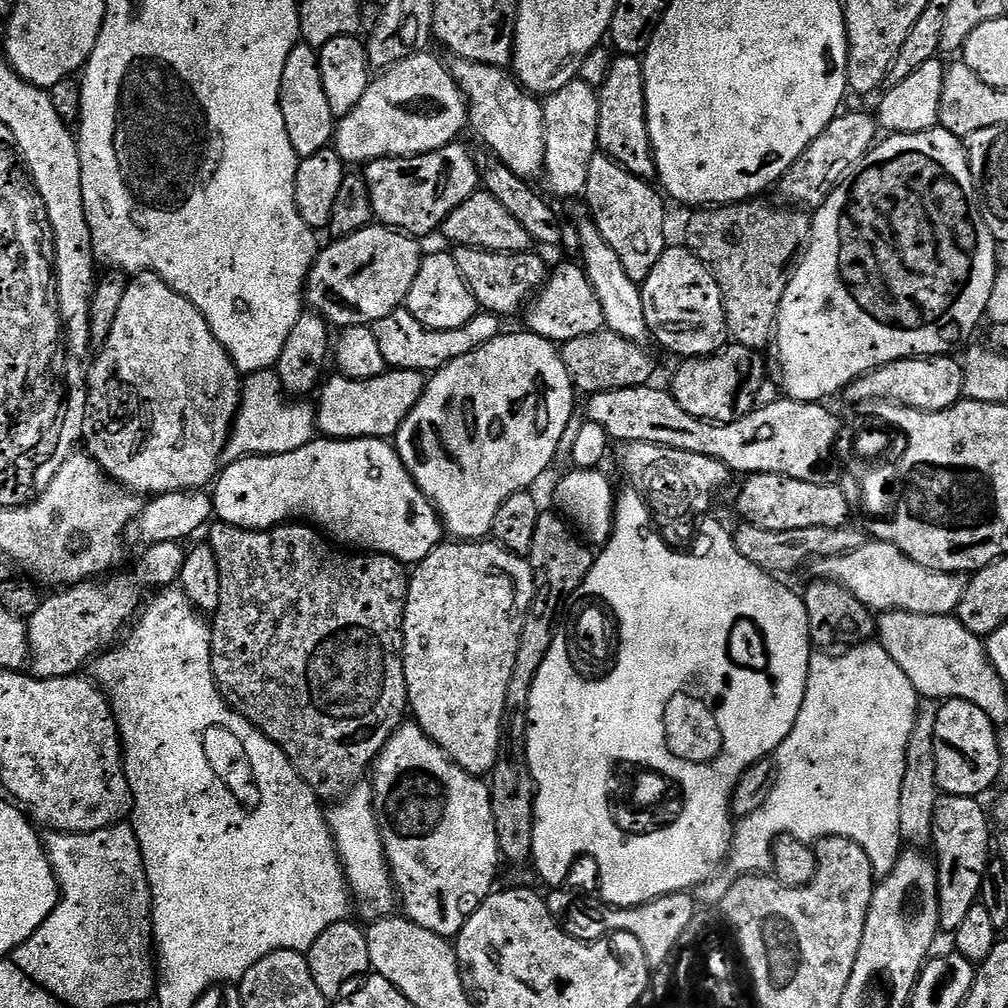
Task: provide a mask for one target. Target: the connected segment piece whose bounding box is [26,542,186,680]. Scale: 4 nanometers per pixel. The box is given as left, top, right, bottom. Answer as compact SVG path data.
M183 543L154 544L144 554L136 564L136 576L112 574L103 582L74 584L41 599L40 609L26 621L31 675L37 680L77 675L83 664L91 665L101 652L113 647L121 639L120 631L137 619L145 603L144 588L163 590L179 581L186 555Z

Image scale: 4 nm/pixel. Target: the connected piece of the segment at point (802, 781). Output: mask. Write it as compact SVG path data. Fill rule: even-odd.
M880 643L857 644L836 655L829 654L824 650L817 651L808 667L808 681L806 682L806 694L802 698L802 710L798 710L798 718L794 722L790 734L786 734L786 738L774 753L774 787L770 790L768 802L758 810L754 810L754 814L743 817L735 825L732 833L732 847L726 861L726 870L717 872L712 879L694 889L694 899L697 905L718 906L726 898L726 890L730 890L730 886L734 886L734 882L739 877L771 873L772 843L779 836L792 836L796 840L805 842L819 842L831 836L841 836L847 840L853 840L858 846L862 846L862 850L866 850L872 863L872 871L876 873L877 877L888 876L890 870L894 870L902 851L900 827L898 826L898 797L902 794L902 774L906 774L906 746L910 742L910 734L914 730L914 722L916 721L916 712L920 709L921 703L921 697L916 695L910 678L906 678L906 674L902 674L898 662L894 662L894 658L890 658L890 654L886 654L886 650Z

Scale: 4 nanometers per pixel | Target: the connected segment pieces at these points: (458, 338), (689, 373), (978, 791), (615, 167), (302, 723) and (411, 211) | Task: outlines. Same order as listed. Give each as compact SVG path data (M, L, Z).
M407 310L391 312L386 318L379 320L377 324L371 325L374 338L378 338L378 346L382 349L382 358L386 358L389 369L400 369L402 371L416 371L423 374L439 372L448 364L453 364L458 358L478 350L486 342L490 342L495 336L501 335L501 317L492 312L477 311L476 316L466 326L458 330L430 330L418 322Z
M732 342L715 356L688 358L672 376L672 397L694 418L710 424L729 424L746 418L757 407L764 388L763 351Z
M946 700L937 707L934 726L934 762L936 784L945 796L983 797L983 792L1000 778L1000 738L997 725L974 702Z
M598 154L590 162L590 174L586 174L586 186L583 199L588 199L590 219L596 225L598 234L606 238L610 250L618 254L622 270L638 285L650 278L650 270L658 258L662 258L666 241L664 241L664 204L663 195L649 181L630 174L614 158Z
M219 522L213 523L211 528L212 533L206 536L206 540L212 545L214 558L218 558L218 578L222 578L218 610L210 620L212 669L218 690L224 701L239 716L246 717L263 736L280 747L286 758L290 758L294 770L298 770L300 777L321 801L339 802L365 779L386 741L405 723L406 713L409 711L404 673L404 611L408 601L409 569L392 556L349 554L347 551L337 550L317 529L303 522L281 524L279 528L270 528L267 532L251 532Z
M463 142L446 145L430 153L412 157L384 157L367 163L362 175L370 190L373 217L383 227L395 228L396 231L405 233L413 238L425 238L431 232L441 231L444 219L462 202L466 202L478 191L482 184L482 168L476 165L472 152Z

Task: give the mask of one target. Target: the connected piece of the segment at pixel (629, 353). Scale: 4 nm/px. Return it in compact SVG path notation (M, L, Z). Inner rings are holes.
M607 330L574 338L560 348L573 385L581 393L609 392L615 388L643 388L652 376L652 356L643 343L627 340Z

